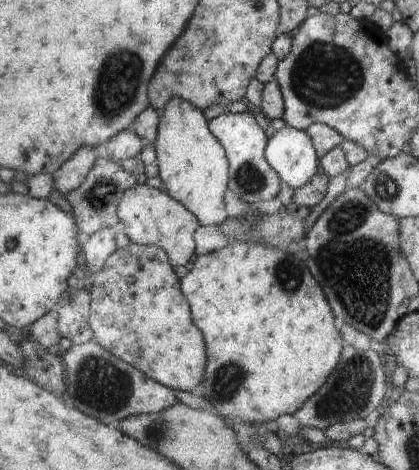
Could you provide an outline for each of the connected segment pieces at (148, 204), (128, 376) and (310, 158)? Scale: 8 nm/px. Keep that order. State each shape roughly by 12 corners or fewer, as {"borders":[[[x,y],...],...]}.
{"borders":[[[145,183],[118,215],[133,243],[163,248],[175,267],[197,255],[198,217]],[[98,342],[62,357],[65,400],[119,424],[163,412],[175,391]],[[287,125],[268,139],[264,158],[293,190],[319,164],[309,135]]]}

